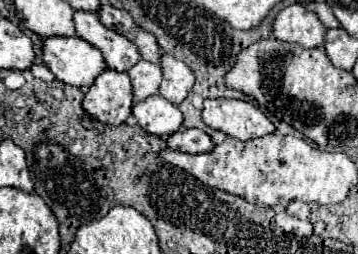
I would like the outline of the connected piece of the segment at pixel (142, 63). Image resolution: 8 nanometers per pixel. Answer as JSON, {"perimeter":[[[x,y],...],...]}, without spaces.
{"perimeter":[[[139,60],[133,68],[127,70],[131,84],[133,84],[133,102],[141,102],[151,94],[157,94],[159,90],[159,78],[161,70],[157,64],[151,64],[147,60]]]}

